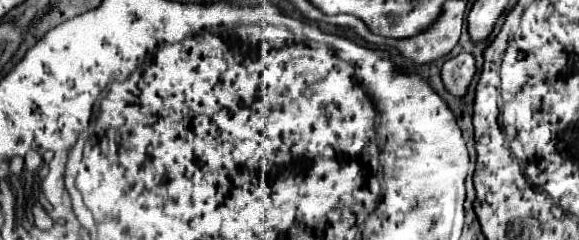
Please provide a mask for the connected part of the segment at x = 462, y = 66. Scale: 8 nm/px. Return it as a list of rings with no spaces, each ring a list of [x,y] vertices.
[[[460,53],[444,63],[442,81],[452,95],[464,95],[468,91],[474,73],[476,73],[474,57],[468,53]]]

